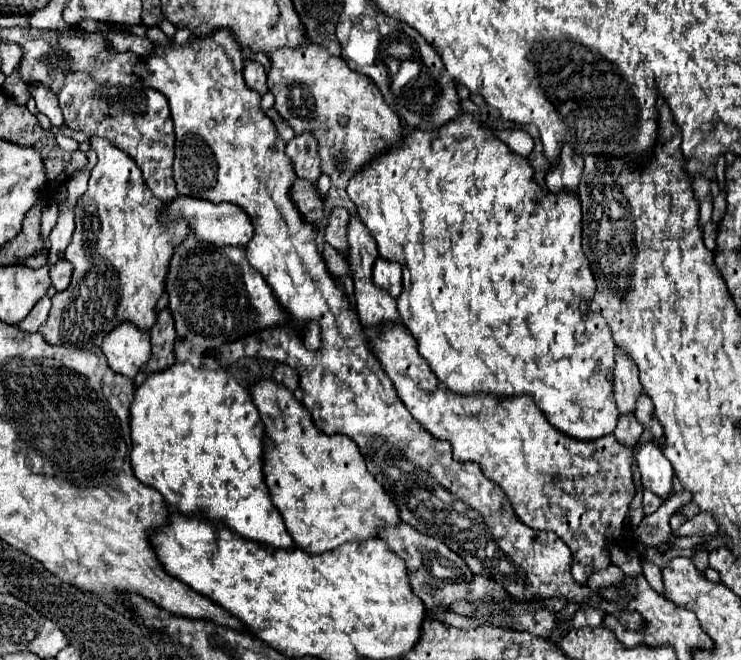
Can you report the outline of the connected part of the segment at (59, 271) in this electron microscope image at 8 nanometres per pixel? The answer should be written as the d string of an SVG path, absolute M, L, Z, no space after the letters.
M60 259L58 263L54 263L50 267L50 279L52 279L52 285L56 287L56 291L62 291L68 287L70 275L72 275L72 265L66 259Z

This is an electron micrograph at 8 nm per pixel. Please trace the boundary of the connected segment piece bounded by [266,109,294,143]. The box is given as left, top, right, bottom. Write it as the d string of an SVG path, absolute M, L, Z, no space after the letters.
M268 109L266 111L266 115L274 121L274 127L276 127L276 131L278 131L278 135L280 135L280 139L284 141L284 143L288 143L292 137L294 137L294 131L292 131L292 127L278 115L278 111L276 109Z

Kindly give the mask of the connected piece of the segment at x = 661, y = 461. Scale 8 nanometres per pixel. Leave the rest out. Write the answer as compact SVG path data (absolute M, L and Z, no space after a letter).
M646 443L638 449L636 461L644 489L656 493L662 501L666 501L674 493L674 471L670 461L664 457L662 449L656 443Z

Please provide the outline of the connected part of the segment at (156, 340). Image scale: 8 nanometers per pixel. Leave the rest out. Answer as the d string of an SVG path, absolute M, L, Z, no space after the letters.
M162 309L158 313L158 321L150 331L150 339L152 339L152 357L142 367L142 371L134 377L134 385L142 385L142 381L146 381L152 373L164 371L176 363L172 353L176 331L174 331L172 313L168 309Z

